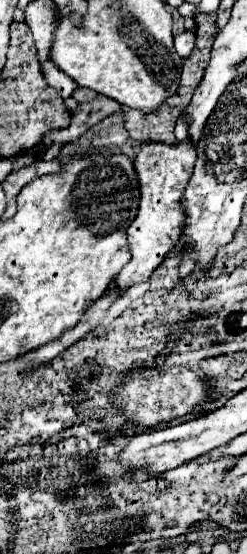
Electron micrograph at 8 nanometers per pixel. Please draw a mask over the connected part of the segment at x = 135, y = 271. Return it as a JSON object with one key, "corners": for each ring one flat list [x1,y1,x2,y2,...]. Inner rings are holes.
{"corners":[[189,140,181,144,173,144,173,146,151,142,151,144,145,144,141,152,137,154,135,170,139,174,139,184,141,184,141,206,139,206,137,218,127,230,131,260,119,272,115,282,121,294,125,294,133,284,147,280,153,274,153,270,165,260,167,252,179,242,181,226,185,222,181,196,193,174,195,158,197,158,197,150,195,146,191,146]]}

